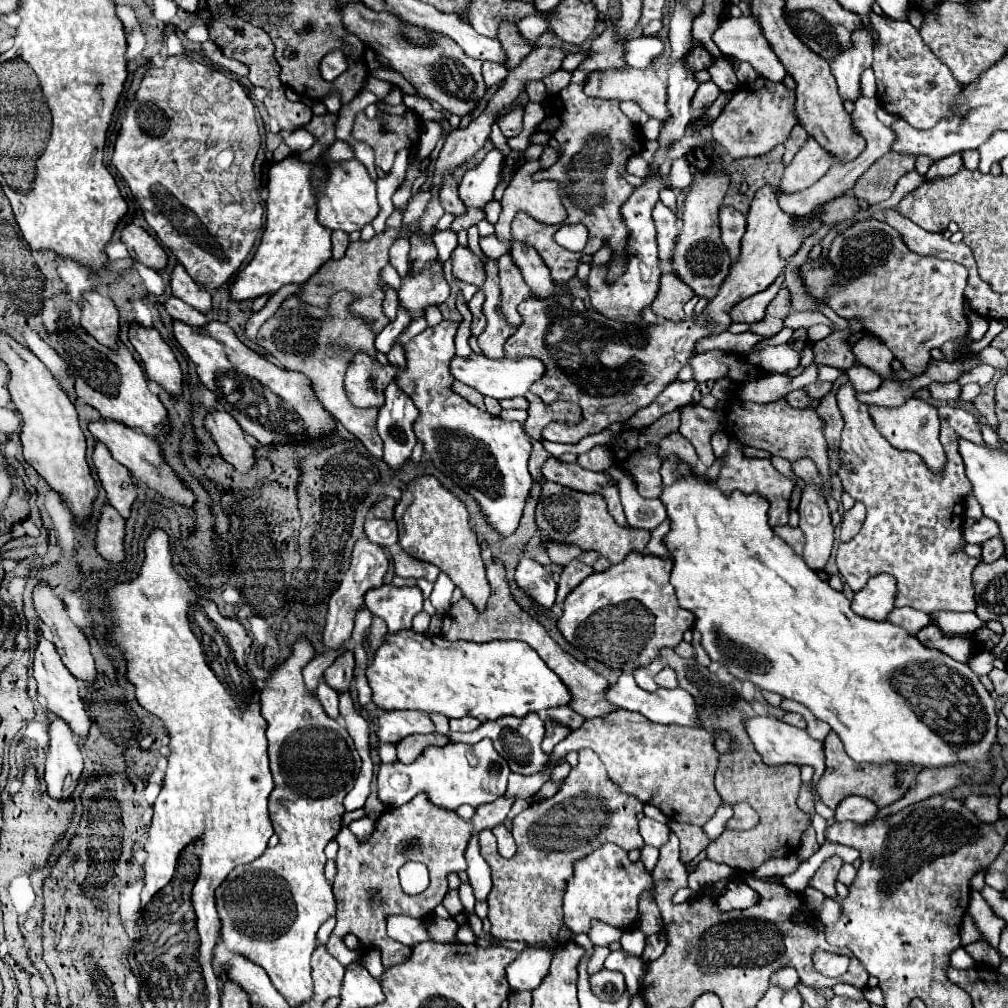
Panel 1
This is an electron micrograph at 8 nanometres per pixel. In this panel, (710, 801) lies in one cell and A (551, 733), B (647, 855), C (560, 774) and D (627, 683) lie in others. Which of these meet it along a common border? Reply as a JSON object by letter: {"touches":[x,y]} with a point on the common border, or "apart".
{"A":{"touches":[560,741]},"B":"apart","C":{"touches":[558,763]},"D":{"touches":[659,722]}}

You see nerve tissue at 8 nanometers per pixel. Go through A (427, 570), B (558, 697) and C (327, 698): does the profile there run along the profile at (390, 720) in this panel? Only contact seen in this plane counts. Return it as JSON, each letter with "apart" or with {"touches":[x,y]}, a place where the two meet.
{"A":"apart","B":{"touches":[408,710]},"C":"apart"}

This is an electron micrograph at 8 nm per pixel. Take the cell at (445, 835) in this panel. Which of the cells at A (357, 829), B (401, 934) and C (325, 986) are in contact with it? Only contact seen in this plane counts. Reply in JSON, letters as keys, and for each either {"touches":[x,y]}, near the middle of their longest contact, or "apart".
{"A":{"touches":[357,838]},"B":{"touches":[397,941]},"C":{"touches":[334,957]}}

